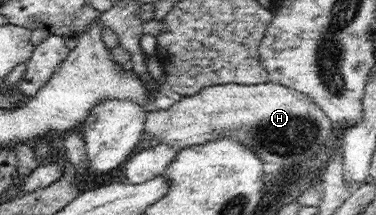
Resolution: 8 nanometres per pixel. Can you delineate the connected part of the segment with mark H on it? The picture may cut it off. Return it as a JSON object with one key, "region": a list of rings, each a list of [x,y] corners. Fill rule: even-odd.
{"region":[[[225,83],[204,87],[195,95],[185,96],[173,107],[162,110],[147,110],[144,134],[154,143],[163,143],[181,150],[183,147],[202,145],[211,139],[232,137],[254,151],[263,162],[264,173],[279,172],[286,165],[301,163],[317,153],[328,140],[333,123],[311,97],[285,87],[280,83],[257,85]]]}

